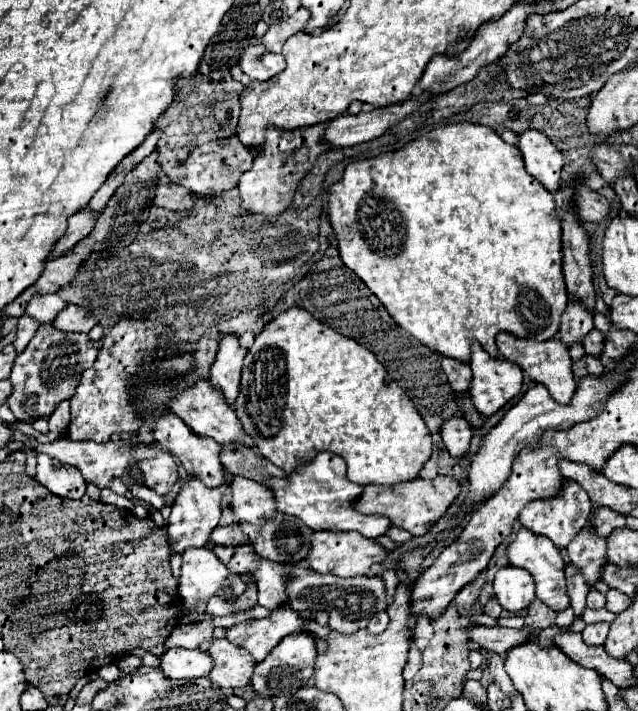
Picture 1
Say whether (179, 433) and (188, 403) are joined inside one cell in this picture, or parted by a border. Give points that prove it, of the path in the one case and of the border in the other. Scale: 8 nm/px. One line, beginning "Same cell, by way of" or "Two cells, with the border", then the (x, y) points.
Two cells, with the border (170, 410), (177, 416), (180, 416), (181, 420), (195, 434), (213, 439), (223, 446)

